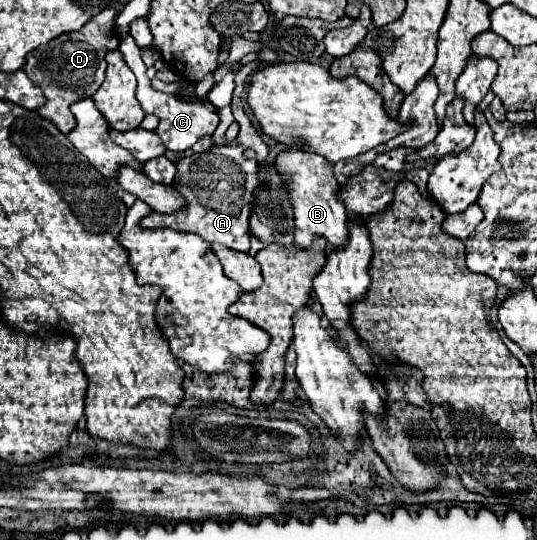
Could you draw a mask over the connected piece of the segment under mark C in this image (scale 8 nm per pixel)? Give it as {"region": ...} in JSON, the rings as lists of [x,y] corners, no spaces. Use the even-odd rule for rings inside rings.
{"region":[[[127,34],[121,38],[119,44],[119,52],[123,54],[127,66],[131,68],[131,72],[135,74],[137,79],[137,92],[135,98],[141,102],[141,108],[145,110],[145,114],[155,114],[159,118],[159,126],[157,126],[157,134],[161,136],[163,144],[173,150],[173,152],[185,152],[189,150],[197,140],[201,140],[203,136],[211,136],[215,132],[215,128],[219,126],[219,114],[217,108],[209,102],[193,103],[183,102],[179,100],[175,94],[163,94],[163,92],[155,92],[149,84],[149,78],[146,75],[147,67],[141,58],[141,48],[135,44],[135,40]]]}

